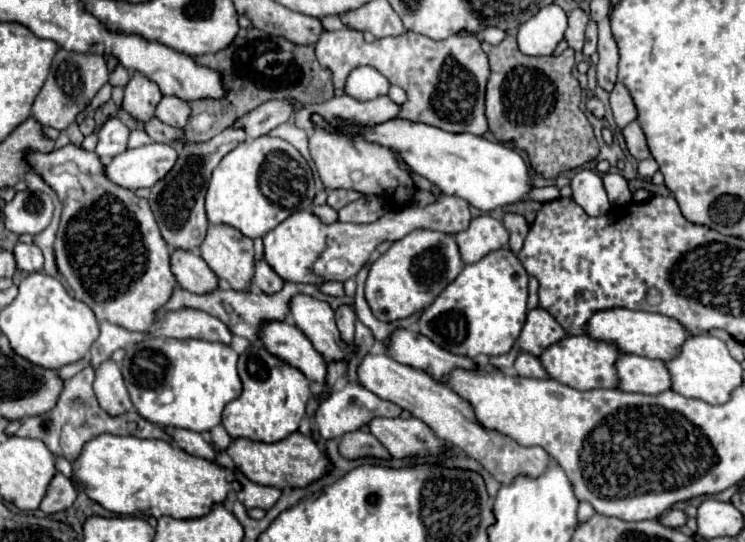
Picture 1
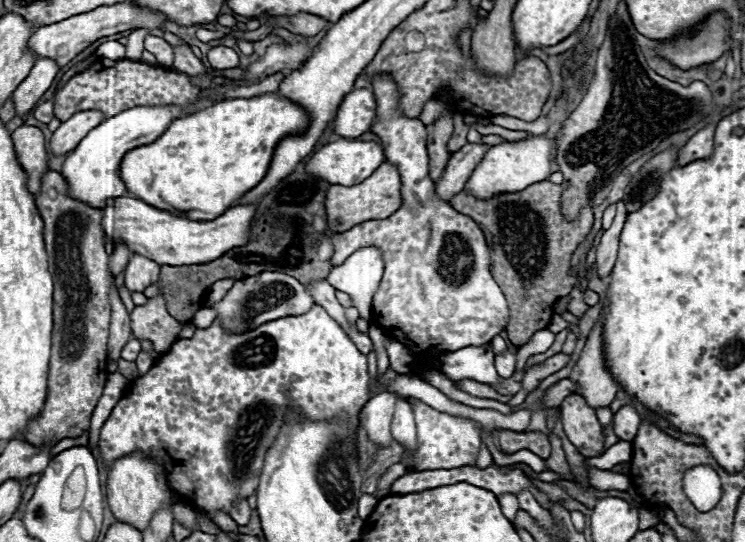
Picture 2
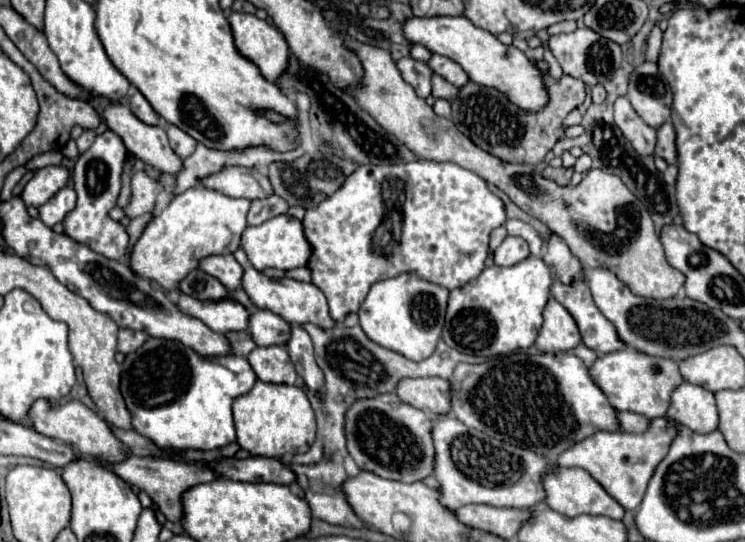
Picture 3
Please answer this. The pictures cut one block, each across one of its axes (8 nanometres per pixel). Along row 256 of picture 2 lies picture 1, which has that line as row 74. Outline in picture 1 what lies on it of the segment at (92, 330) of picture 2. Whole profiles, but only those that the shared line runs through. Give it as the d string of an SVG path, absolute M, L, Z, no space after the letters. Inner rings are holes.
M60 48L52 60L50 74L40 94L36 96L32 118L36 118L36 122L40 122L42 126L64 130L76 120L76 116L90 104L90 100L106 82L108 82L108 66L102 54L76 54Z

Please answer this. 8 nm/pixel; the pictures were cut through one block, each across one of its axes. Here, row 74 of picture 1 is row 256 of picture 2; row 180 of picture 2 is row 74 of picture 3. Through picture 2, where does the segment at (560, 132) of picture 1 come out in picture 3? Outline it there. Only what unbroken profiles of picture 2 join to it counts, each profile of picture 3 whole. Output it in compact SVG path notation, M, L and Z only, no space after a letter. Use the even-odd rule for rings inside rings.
M544 60L540 62L532 62L544 78L544 86L548 90L548 106L544 106L544 110L538 112L526 112L520 110L516 104L508 102L506 94L500 94L500 90L496 88L488 88L488 86L480 86L476 82L468 82L462 88L452 86L450 82L446 82L444 78L440 78L438 74L432 76L432 96L434 98L442 98L448 100L452 106L452 122L454 126L468 136L478 148L482 148L484 152L500 158L502 162L516 162L516 164L538 164L546 158L546 154L552 150L552 146L566 134L576 136L576 126L572 128L562 128L562 120L582 104L582 100L586 98L586 86L584 82L572 78L572 76L562 76L560 80L554 80L548 74L548 64Z

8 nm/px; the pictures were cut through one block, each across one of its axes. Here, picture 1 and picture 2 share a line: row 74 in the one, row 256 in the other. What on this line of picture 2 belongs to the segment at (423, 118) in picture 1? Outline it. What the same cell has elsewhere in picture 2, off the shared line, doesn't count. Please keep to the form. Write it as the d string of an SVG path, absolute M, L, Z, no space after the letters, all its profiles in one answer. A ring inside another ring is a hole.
M376 74L372 78L372 90L378 100L378 118L376 124L370 128L382 144L386 146L386 160L398 166L402 178L402 208L384 220L368 220L362 222L342 234L332 238L334 256L332 266L340 266L352 252L364 246L376 246L382 250L384 256L384 276L380 286L374 294L372 302L372 320L380 324L386 334L398 342L402 342L416 358L416 376L424 376L426 370L436 368L436 358L444 352L456 352L464 346L482 346L488 344L494 336L498 336L508 326L508 304L494 282L488 266L490 254L486 246L486 238L478 224L456 212L448 202L436 196L434 182L428 176L428 154L426 154L426 126L416 120L408 118L398 110L400 92L390 74Z

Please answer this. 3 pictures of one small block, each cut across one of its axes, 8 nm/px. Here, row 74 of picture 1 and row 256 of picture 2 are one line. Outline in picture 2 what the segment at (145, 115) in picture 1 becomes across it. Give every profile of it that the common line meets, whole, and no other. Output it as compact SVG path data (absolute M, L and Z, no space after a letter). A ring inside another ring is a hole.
M134 254L124 270L126 274L126 288L130 292L142 292L146 286L154 284L158 280L158 274L160 274L160 264L150 260L150 258L144 258L140 254Z

